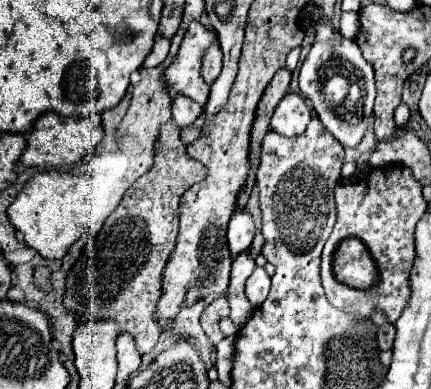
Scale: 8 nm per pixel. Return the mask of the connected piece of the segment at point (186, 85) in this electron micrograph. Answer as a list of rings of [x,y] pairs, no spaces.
[[[192,21],[186,29],[178,55],[160,77],[162,85],[176,95],[184,95],[204,105],[208,97],[202,95],[202,57],[216,41],[218,35],[214,29],[206,27],[202,21]]]

